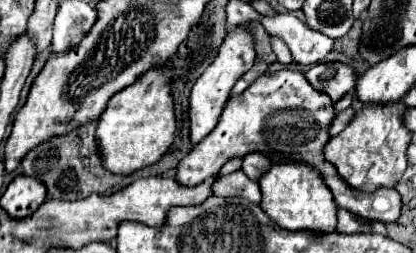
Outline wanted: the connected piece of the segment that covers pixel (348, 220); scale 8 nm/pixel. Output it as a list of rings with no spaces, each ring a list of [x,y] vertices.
[[[339,209],[339,225],[337,231],[343,235],[353,235],[353,233],[379,233],[379,235],[387,235],[387,229],[383,223],[371,223],[365,219],[357,219],[353,213]]]

